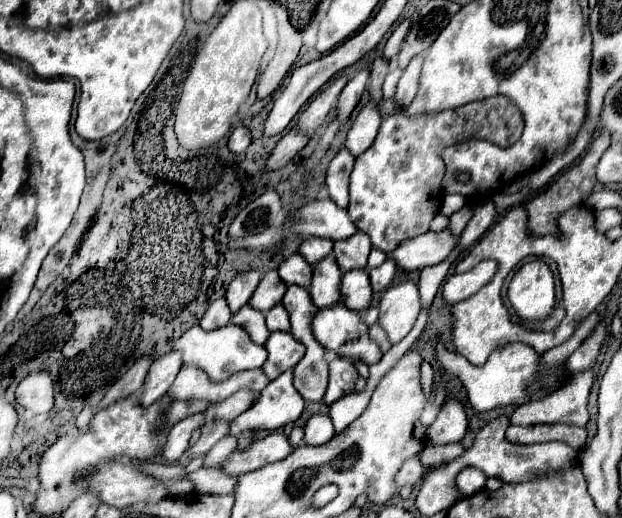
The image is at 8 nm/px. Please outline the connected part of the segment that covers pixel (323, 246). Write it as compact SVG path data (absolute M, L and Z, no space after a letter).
M308 237L302 241L298 247L298 253L308 261L308 263L318 263L332 251L332 241L330 239L320 239L320 237Z

